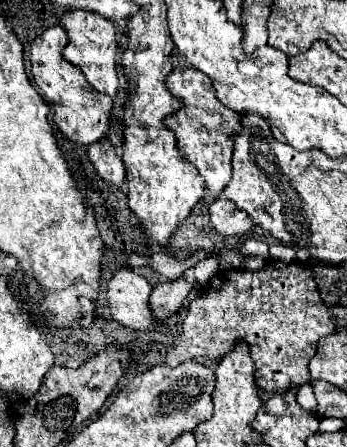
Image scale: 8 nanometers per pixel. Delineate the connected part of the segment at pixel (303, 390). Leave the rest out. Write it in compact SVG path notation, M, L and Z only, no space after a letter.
M305 383L299 387L299 397L297 397L299 405L305 409L305 411L313 411L315 413L315 407L317 407L317 401L315 401L315 395L313 395L313 387L311 383Z

